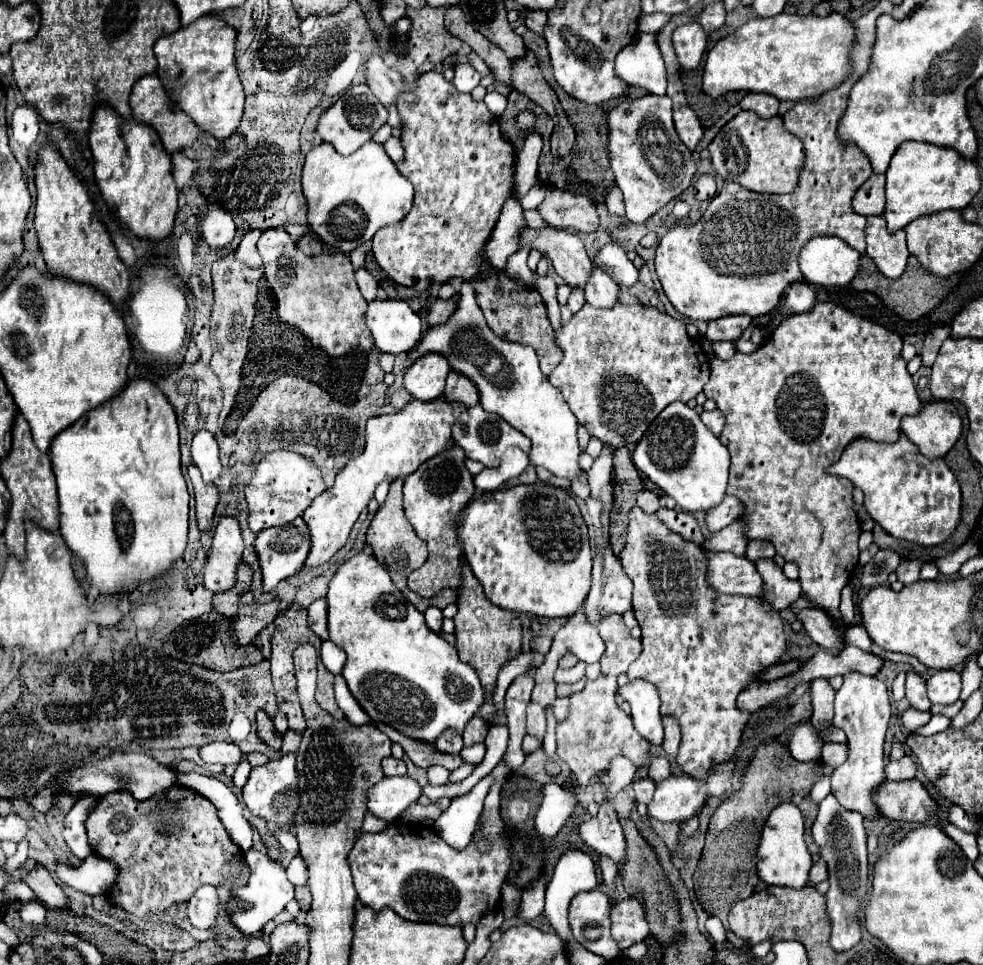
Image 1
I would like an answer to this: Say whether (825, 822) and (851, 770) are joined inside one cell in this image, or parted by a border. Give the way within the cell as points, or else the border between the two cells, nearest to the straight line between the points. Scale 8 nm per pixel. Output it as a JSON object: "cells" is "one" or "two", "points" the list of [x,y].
{"cells":"two","points":[[830,793],[835,796],[843,808],[846,808],[848,811],[858,812],[863,816],[864,821]]}

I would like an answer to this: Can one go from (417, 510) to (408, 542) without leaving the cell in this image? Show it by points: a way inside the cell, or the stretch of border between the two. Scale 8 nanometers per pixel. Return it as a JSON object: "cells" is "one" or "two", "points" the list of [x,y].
{"cells":"two","points":[[403,487],[403,506],[408,523],[411,523],[416,535],[421,540],[424,540],[424,543],[427,543],[428,546],[427,561],[417,569]]}

